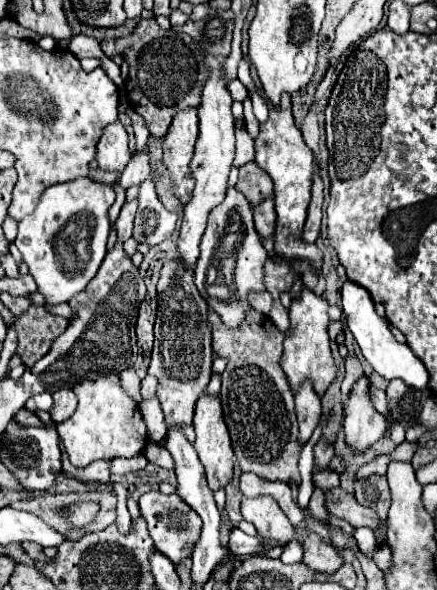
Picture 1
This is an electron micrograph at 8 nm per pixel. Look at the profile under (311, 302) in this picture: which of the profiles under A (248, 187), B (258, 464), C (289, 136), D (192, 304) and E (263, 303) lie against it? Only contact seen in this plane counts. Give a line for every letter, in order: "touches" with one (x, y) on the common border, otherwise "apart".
A: apart
B: touches (282, 367)
C: touches (288, 320)
D: apart
E: apart

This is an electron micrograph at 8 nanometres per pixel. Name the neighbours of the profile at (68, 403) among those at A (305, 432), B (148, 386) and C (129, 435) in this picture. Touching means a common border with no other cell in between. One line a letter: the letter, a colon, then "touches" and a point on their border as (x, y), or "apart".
A: apart
B: apart
C: touches (74, 409)

